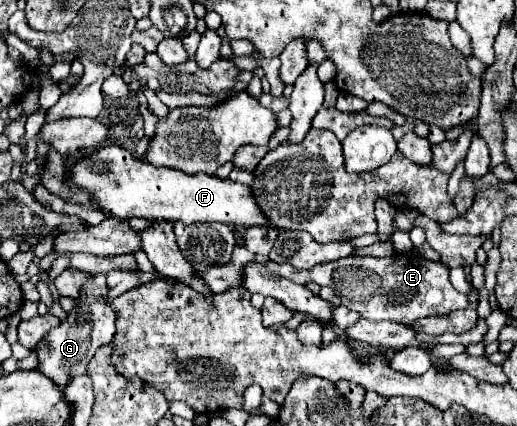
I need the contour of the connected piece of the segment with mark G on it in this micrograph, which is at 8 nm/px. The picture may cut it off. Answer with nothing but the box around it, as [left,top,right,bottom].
[38,273,118,391]

